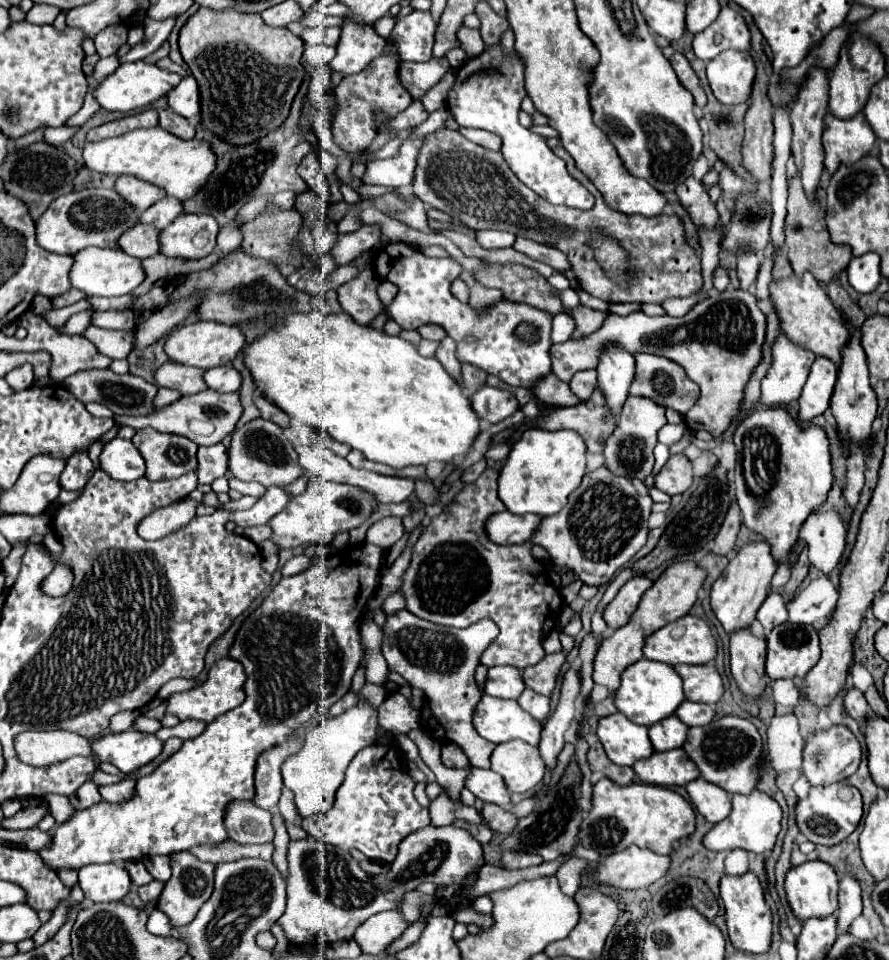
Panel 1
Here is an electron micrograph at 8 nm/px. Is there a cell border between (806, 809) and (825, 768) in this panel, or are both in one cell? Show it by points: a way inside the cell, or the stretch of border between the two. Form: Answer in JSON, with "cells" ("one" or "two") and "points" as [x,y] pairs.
{"cells":"two","points":[[812,787],[830,786],[835,782],[842,782],[848,780]]}

